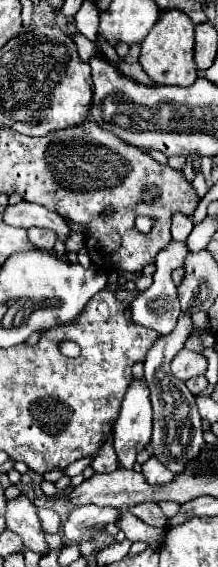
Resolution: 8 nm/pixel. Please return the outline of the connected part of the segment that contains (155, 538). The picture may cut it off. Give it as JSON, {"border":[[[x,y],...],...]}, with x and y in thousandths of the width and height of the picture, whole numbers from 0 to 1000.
{"border":[[[569,899],[569,903],[550,907],[550,914],[541,914],[532,924],[541,924],[541,931],[578,942],[578,949],[587,949],[596,956],[651,952],[651,956],[670,956],[688,966],[725,966],[743,945],[752,945],[752,935],[743,935],[743,931],[697,931],[697,928],[661,924],[651,917],[633,917],[633,914],[624,914],[606,903],[587,903],[587,899]]]}

